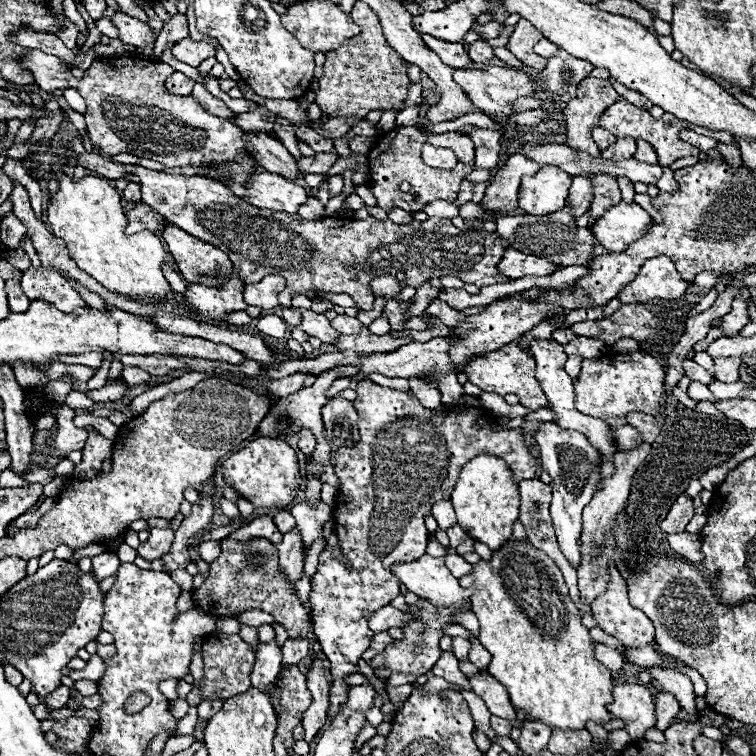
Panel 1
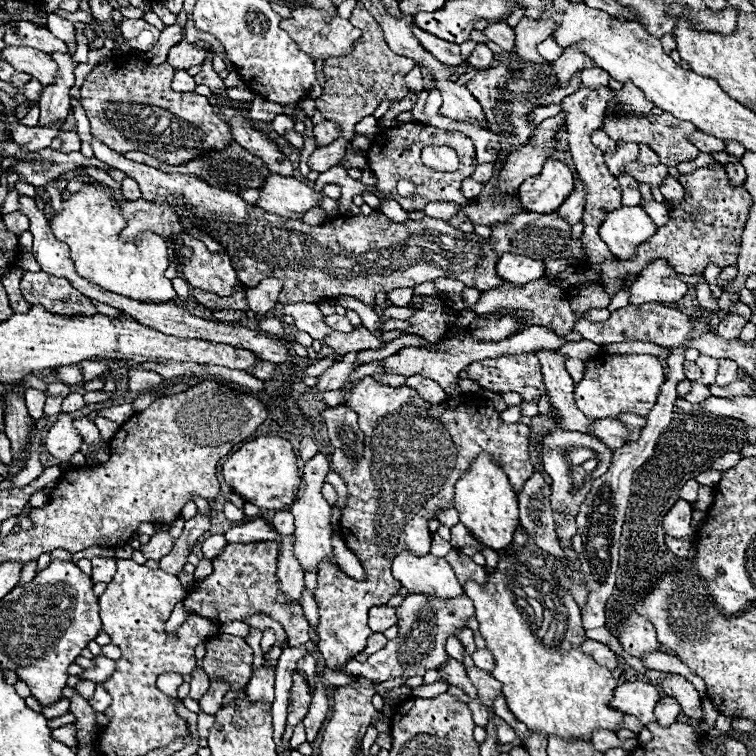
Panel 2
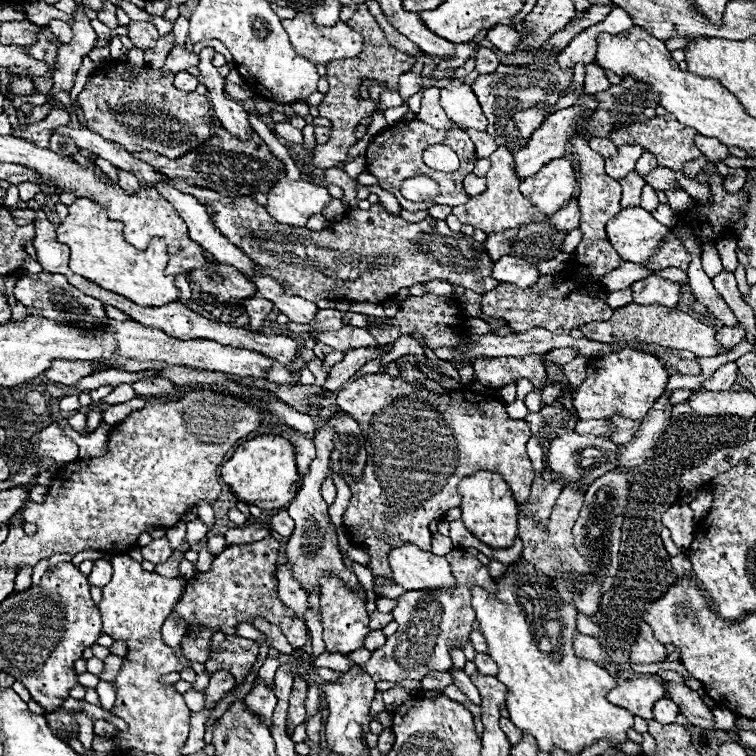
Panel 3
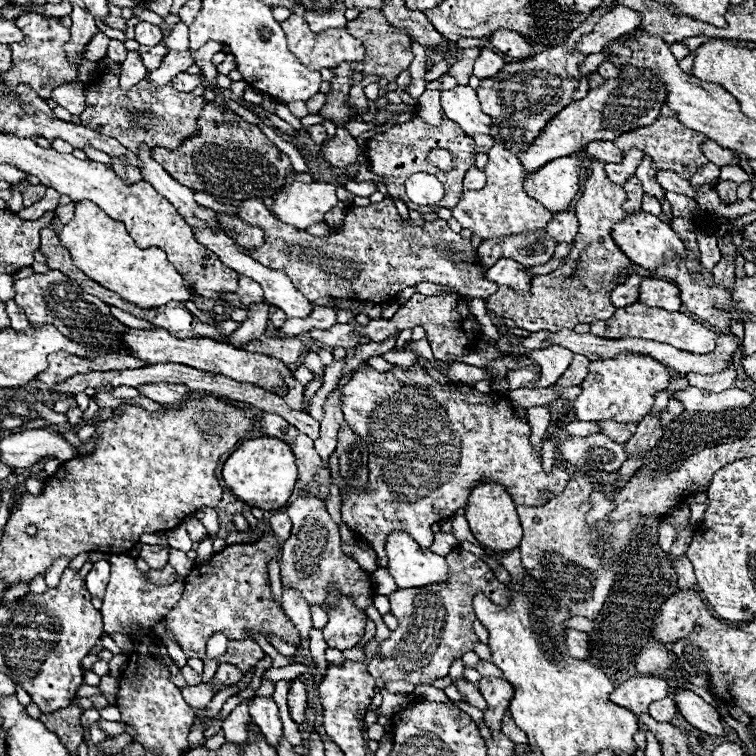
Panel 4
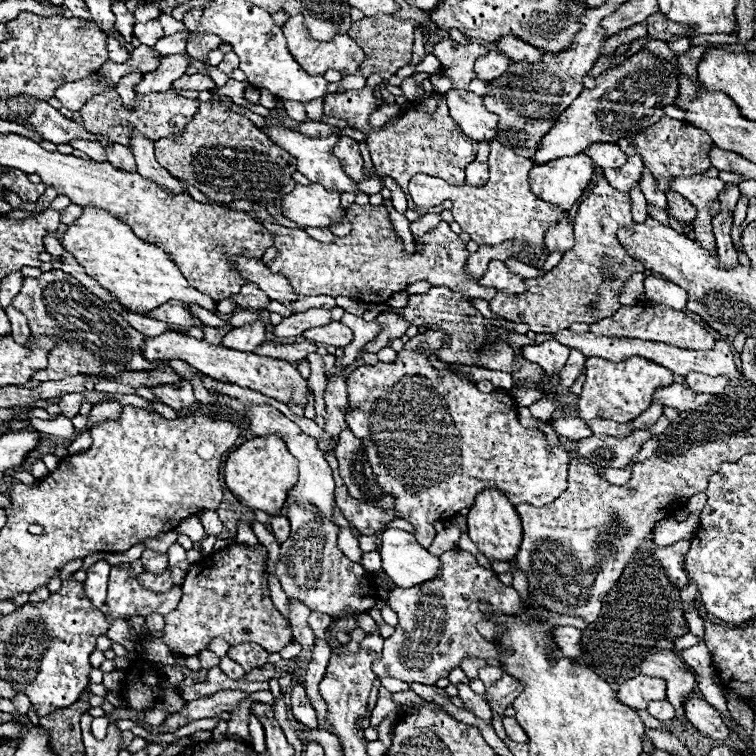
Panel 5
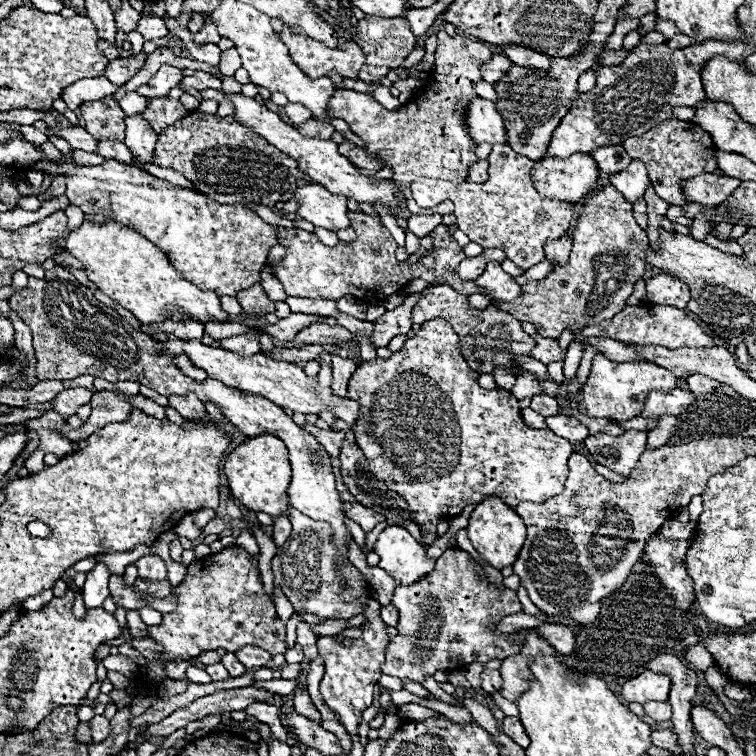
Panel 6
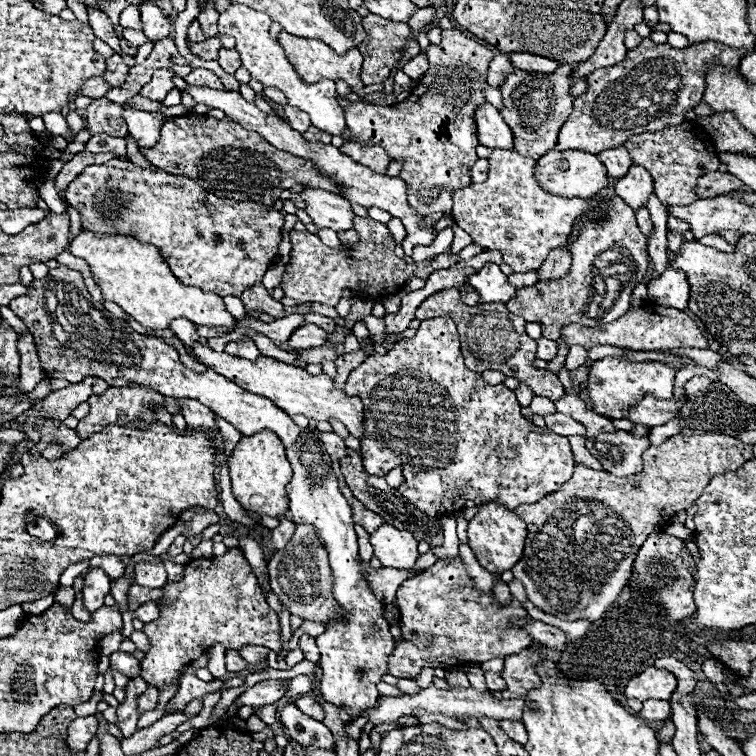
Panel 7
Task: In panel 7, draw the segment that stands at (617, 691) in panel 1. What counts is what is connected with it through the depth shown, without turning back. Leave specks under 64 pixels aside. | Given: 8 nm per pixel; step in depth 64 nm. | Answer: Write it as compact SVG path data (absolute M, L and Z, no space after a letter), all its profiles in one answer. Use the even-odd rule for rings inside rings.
M650 666L626 684L624 696L626 698L636 698L640 702L652 700L652 698L668 700L672 696L674 688L676 688L676 678L670 672Z

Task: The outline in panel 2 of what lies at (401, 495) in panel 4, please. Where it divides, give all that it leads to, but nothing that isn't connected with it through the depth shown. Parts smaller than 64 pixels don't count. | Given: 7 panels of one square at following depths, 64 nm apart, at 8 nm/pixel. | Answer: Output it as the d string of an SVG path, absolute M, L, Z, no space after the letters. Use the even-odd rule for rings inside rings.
M364 376L354 388L352 396L346 400L346 404L358 414L360 430L364 432L364 450L358 460L352 460L340 449L335 449L331 458L331 467L344 478L348 500L340 516L340 532L342 540L346 542L346 548L356 554L360 560L366 578L354 580L348 578L338 564L332 564L330 560L322 560L318 566L318 580L316 580L316 592L314 600L318 604L318 648L320 654L326 660L326 666L332 672L344 672L346 662L354 660L356 654L360 654L366 648L366 640L372 634L368 628L368 612L374 606L386 604L392 596L398 594L400 582L392 578L390 574L390 562L392 556L400 552L412 552L416 556L424 556L430 550L430 530L428 520L436 518L436 510L440 506L452 506L454 498L454 484L458 478L466 472L466 468L474 462L474 458L482 452L492 454L494 460L502 466L502 470L508 474L510 484L516 488L516 492L522 490L522 484L534 474L534 464L530 460L528 452L528 434L530 428L524 424L504 424L500 420L500 414L486 402L482 396L476 394L462 394L458 398L446 400L438 406L432 406L424 402L412 388L392 388L374 382L370 376Z

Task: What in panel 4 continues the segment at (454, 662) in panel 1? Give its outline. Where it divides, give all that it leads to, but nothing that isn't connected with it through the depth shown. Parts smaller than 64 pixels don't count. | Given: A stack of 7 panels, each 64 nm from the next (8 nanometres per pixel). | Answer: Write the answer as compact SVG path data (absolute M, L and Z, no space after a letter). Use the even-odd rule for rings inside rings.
M458 678L458 680L454 682L454 686L460 690L460 694L464 696L464 700L466 700L468 704L472 704L472 706L476 706L476 708L480 708L482 712L486 710L486 702L484 702L484 698L482 698L480 690L478 690L474 684L470 684L466 678Z

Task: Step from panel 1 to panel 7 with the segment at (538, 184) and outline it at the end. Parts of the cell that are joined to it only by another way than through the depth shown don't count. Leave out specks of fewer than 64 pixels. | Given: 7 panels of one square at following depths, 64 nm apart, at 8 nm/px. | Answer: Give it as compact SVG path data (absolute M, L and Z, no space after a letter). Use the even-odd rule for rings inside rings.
M550 150L540 160L536 160L534 176L540 188L544 188L546 192L552 192L556 196L568 196L568 198L576 198L576 196L588 198L608 186L608 174L604 164L598 160L596 154L588 154L582 150L570 150L570 152Z

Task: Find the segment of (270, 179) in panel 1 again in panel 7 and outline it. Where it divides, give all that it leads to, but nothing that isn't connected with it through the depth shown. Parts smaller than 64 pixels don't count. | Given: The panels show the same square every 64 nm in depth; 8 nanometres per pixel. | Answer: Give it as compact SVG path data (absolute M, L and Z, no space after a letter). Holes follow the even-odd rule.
M302 188L300 196L306 202L304 212L312 218L318 228L330 228L336 232L352 228L354 212L344 196L318 188Z

